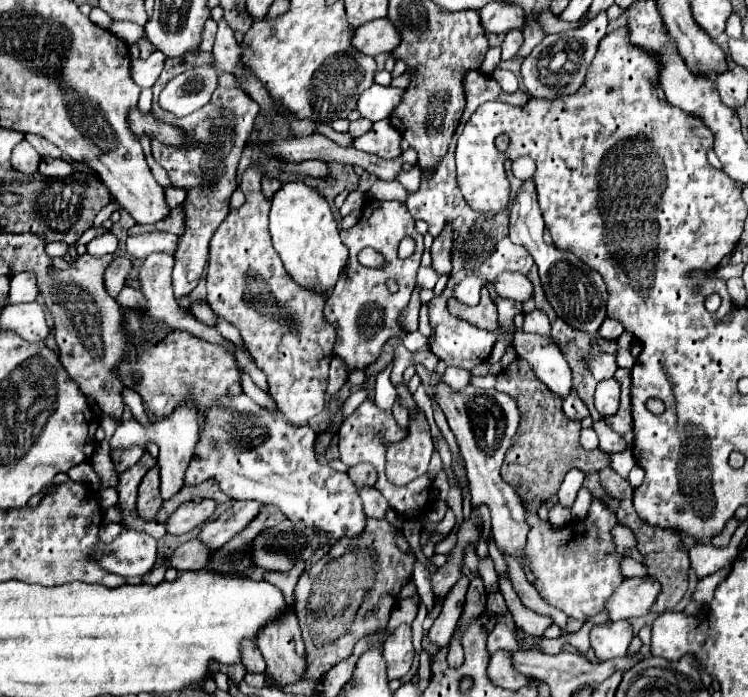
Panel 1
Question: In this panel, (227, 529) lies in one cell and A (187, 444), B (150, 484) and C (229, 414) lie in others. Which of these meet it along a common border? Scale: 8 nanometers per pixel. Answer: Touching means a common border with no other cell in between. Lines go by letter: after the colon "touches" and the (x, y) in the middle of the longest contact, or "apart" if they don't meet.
A: apart
B: apart
C: touches (250, 500)

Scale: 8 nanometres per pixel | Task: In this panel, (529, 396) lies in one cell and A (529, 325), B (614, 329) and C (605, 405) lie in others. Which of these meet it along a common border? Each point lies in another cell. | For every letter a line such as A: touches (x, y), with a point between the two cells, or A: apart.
A: apart
B: apart
C: apart

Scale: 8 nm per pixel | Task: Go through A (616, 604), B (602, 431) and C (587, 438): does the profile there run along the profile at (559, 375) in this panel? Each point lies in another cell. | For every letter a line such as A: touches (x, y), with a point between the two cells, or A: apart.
A: apart
B: apart
C: apart

